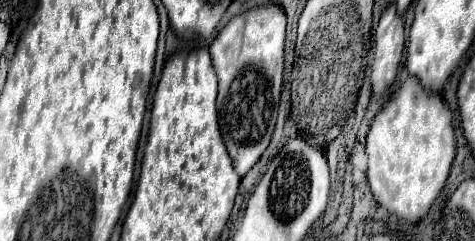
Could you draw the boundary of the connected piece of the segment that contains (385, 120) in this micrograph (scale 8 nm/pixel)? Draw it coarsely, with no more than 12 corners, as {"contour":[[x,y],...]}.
{"contour":[[417,79],[371,123],[377,203],[421,221],[455,159],[447,103]]}

